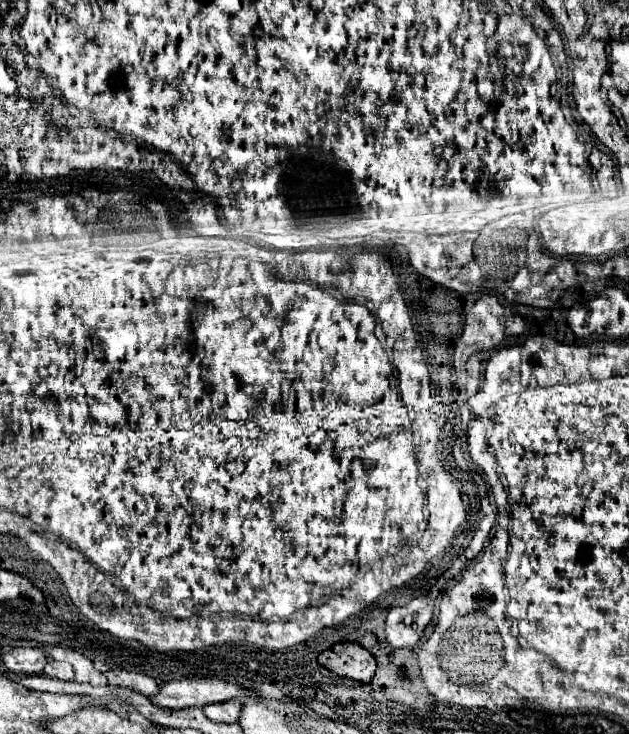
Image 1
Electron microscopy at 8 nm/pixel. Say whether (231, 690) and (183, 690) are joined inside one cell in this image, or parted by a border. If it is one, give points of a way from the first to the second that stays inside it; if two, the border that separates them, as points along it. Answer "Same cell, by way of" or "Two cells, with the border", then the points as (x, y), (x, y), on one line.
Same cell, by way of (227, 692)

